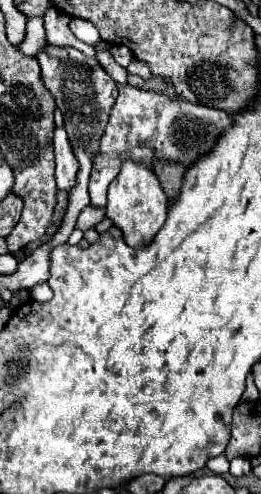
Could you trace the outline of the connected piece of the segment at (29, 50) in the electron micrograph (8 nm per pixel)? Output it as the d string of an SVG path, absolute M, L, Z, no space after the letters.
M31 17L31 19L27 19L26 28L25 39L17 45L17 49L25 57L37 57L49 45L47 43L47 35L45 35L43 17Z

